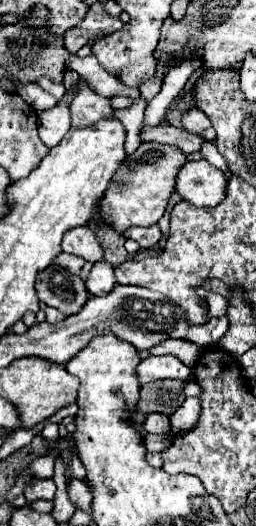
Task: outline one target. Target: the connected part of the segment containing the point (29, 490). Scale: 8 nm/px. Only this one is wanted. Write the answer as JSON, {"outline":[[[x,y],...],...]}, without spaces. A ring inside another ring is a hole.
{"outline":[[[30,478],[30,482],[24,486],[22,492],[24,492],[28,504],[36,502],[36,500],[52,500],[54,492],[56,492],[56,484],[52,478],[48,478],[48,480]]]}

